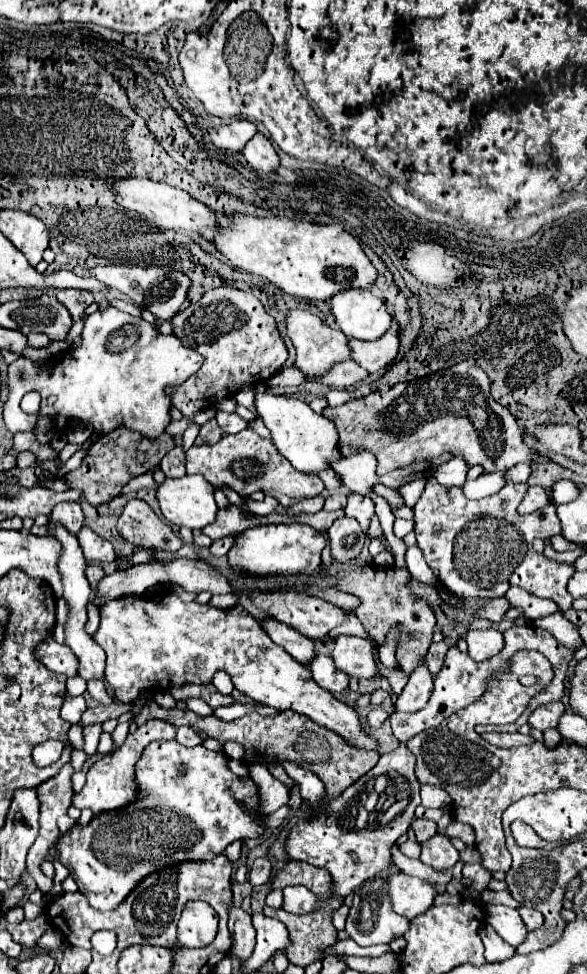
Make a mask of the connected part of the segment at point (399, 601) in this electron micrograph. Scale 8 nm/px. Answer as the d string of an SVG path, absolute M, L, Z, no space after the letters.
M374 567L368 571L352 571L346 575L346 579L342 579L342 583L338 585L340 591L352 593L356 597L362 599L362 605L356 609L358 619L362 621L366 633L378 641L384 643L384 637L388 633L388 629L394 623L402 623L402 637L398 643L398 663L402 667L402 671L406 675L410 675L414 671L414 667L418 667L418 663L426 663L426 651L432 643L432 633L436 627L436 619L432 609L428 607L428 603L424 599L418 599L410 593L410 589L406 589L406 581L408 581L408 571L406 569L396 569L396 567Z

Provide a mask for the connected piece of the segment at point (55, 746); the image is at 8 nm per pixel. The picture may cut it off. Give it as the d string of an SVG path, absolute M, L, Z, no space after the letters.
M56 740L38 744L32 751L33 762L39 767L49 766L59 759L64 747L64 743Z

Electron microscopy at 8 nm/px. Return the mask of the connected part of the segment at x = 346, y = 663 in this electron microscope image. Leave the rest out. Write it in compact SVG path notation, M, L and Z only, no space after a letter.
M338 635L334 639L334 649L330 653L338 671L344 671L350 677L374 677L378 673L374 657L372 657L372 643L362 637L348 637Z

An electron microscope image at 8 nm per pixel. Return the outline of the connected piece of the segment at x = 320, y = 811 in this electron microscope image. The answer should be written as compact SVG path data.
M401 744L392 753L384 753L372 771L334 799L328 799L324 783L312 771L286 763L286 773L300 785L302 799L308 803L304 819L288 831L284 843L286 855L328 869L332 875L332 889L338 897L348 897L362 887L364 881L378 873L388 873L394 865L390 851L398 837L406 835L414 819L414 809L420 805L420 783L414 777L414 763L414 755Z

